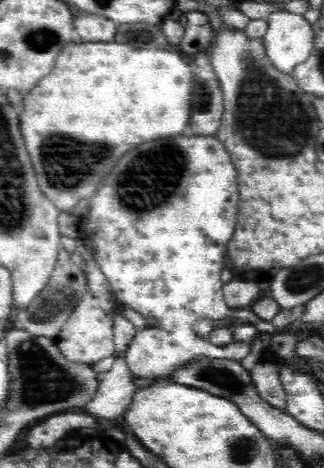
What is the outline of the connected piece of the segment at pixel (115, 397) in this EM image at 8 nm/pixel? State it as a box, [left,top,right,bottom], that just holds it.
[80,358,138,422]

